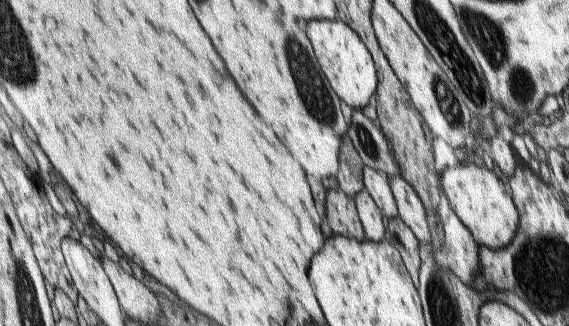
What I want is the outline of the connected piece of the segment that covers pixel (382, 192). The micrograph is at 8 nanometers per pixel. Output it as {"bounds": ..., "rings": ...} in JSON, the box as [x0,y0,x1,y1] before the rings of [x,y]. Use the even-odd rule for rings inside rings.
{"bounds":[363,166,399,219],"rings":[[[363,166],[363,184],[366,191],[373,196],[373,199],[381,206],[388,219],[399,217],[397,205],[390,189],[390,178],[385,173],[380,173],[376,169]]]}

